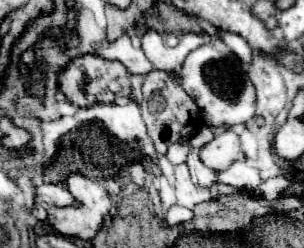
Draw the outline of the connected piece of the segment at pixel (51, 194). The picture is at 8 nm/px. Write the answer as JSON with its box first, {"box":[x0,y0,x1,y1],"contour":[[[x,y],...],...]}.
{"box":[38,184,77,209],"contour":[[[43,184],[38,187],[38,201],[42,201],[48,205],[48,209],[51,206],[77,206],[76,200],[72,194],[66,190],[62,184]]]}

